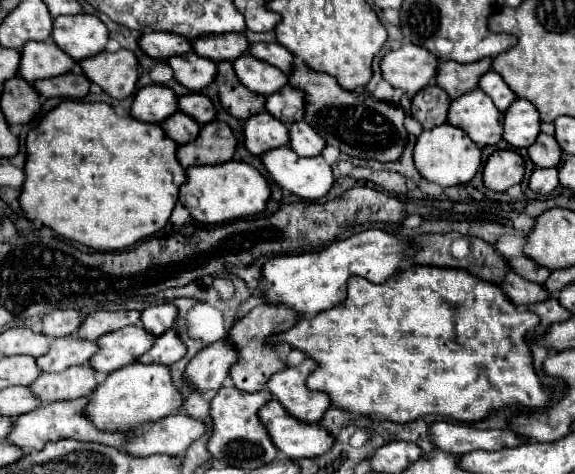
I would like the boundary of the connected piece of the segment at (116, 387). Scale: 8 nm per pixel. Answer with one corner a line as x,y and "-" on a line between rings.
133,362
111,372
105,382
95,388
95,394
91,396
91,402
87,406
87,414
91,416
91,420
95,420
97,428
125,430
135,428
141,422
171,416
183,408
183,402
185,398
179,388
175,388
169,366

